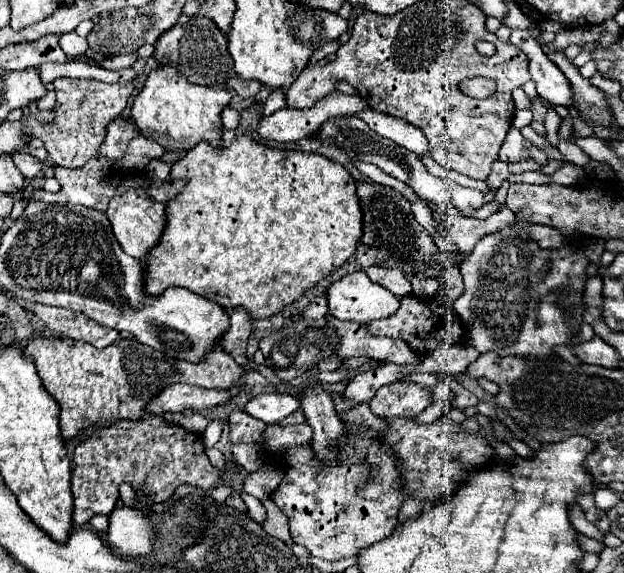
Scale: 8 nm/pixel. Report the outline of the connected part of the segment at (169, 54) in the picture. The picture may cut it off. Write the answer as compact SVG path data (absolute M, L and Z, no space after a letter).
M191 17L191 21L187 25L171 27L167 33L163 33L157 39L153 57L157 59L159 65L167 65L167 67L177 69L191 83L229 89L229 91L235 91L241 99L255 97L259 93L259 89L261 89L261 83L245 81L239 75L235 75L235 69L233 69L233 63L231 63L231 55L227 51L227 39L215 27L215 23L211 23L211 19Z

